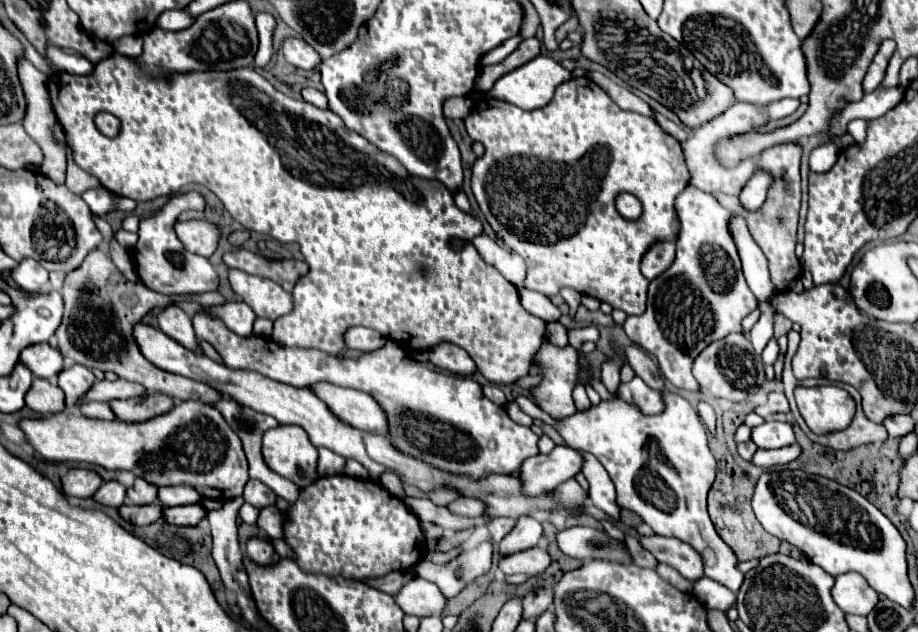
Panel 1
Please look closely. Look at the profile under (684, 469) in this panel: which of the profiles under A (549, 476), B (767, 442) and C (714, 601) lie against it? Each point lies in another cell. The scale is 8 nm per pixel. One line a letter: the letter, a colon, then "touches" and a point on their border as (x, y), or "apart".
A: touches (572, 447)
B: apart
C: touches (720, 583)

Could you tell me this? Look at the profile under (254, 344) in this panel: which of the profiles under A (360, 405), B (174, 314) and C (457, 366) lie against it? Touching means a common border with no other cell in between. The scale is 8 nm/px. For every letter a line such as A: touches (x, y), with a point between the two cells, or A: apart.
A: touches (364, 392)
B: touches (194, 329)
C: touches (456, 375)

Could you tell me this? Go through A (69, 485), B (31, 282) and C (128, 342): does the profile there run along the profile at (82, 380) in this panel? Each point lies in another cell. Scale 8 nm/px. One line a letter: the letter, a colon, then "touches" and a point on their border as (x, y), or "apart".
A: apart
B: apart
C: touches (80, 364)

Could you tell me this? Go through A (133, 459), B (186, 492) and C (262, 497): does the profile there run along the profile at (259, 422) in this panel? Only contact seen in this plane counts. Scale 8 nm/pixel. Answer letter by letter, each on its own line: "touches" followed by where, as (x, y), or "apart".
A: touches (236, 434)
B: apart
C: touches (261, 481)

